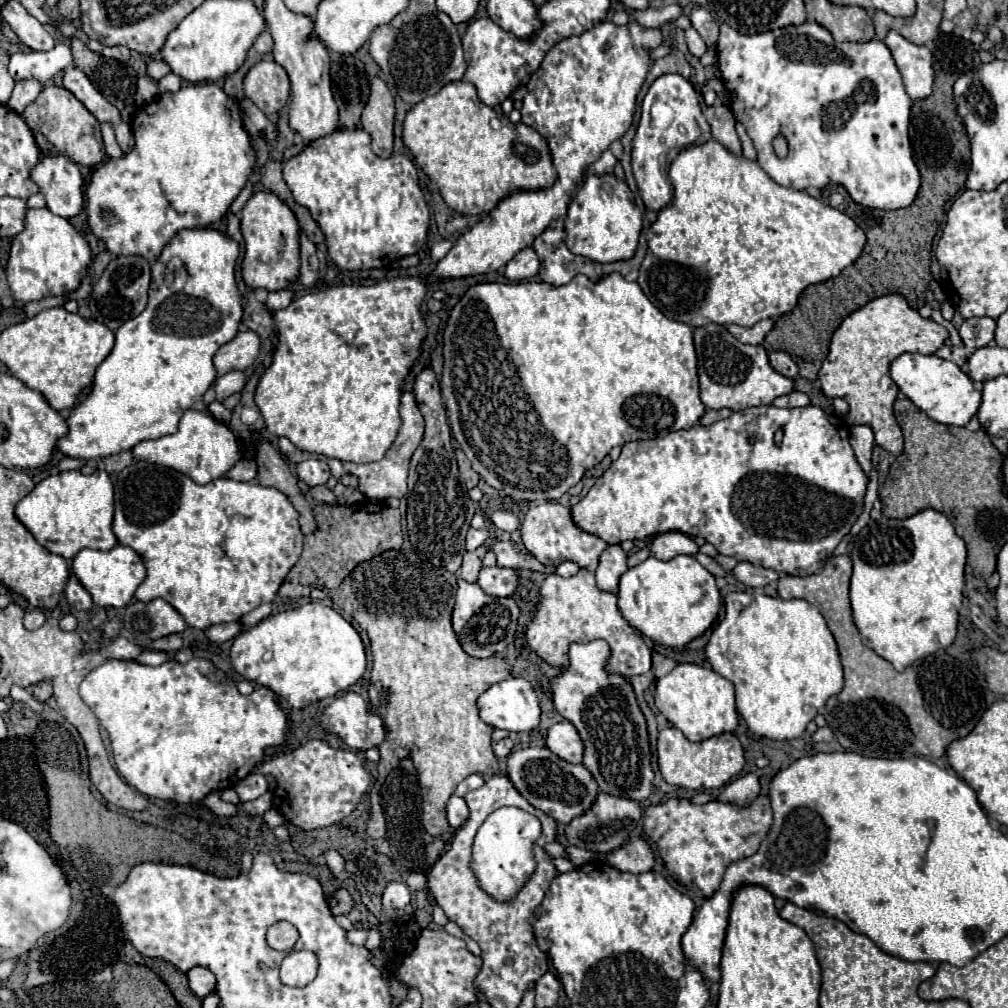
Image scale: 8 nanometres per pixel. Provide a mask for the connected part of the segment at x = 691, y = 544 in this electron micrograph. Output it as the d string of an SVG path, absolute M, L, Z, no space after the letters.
M666 532L666 534L660 534L652 540L652 546L650 546L650 552L654 558L658 560L672 560L680 554L688 554L688 556L696 556L698 554L698 544L686 536L686 534L680 534L680 532Z

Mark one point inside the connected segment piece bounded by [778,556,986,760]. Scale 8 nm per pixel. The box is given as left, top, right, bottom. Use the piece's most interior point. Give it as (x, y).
(880, 712)

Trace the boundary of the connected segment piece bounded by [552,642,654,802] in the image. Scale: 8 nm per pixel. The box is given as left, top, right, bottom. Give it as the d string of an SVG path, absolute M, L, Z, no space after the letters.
M606 642L572 644L570 666L562 670L562 676L552 684L554 706L580 732L586 746L584 766L596 778L600 790L642 802L650 796L654 780L646 720L638 708L630 682L622 676L604 672L608 656L610 646Z

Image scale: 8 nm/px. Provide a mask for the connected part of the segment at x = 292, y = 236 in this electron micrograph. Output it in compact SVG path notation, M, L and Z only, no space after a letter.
M254 192L246 206L242 208L240 224L246 254L242 260L242 280L250 288L266 288L268 292L282 290L298 278L300 258L298 258L298 222L294 212L272 192Z

